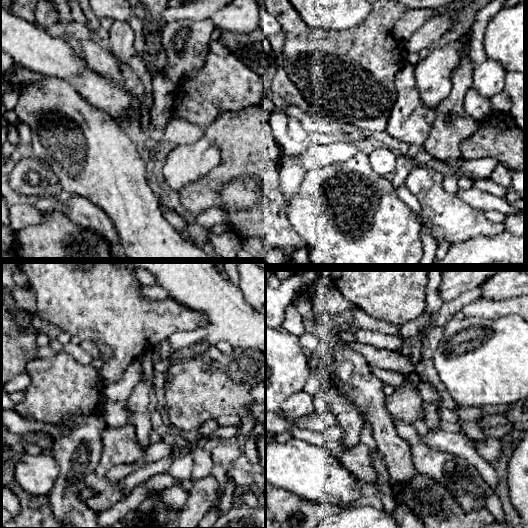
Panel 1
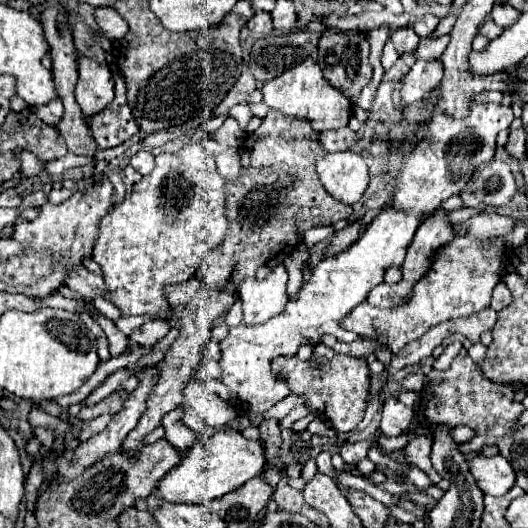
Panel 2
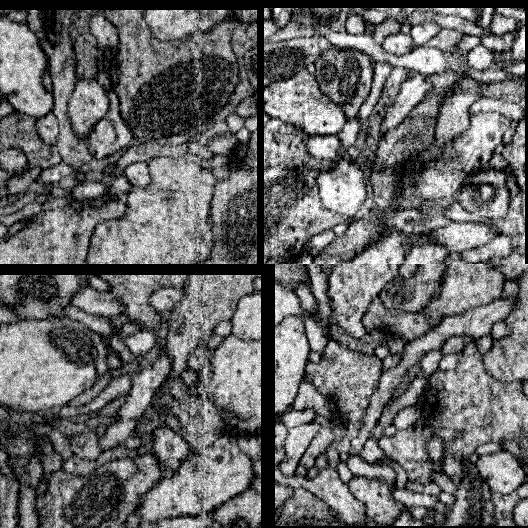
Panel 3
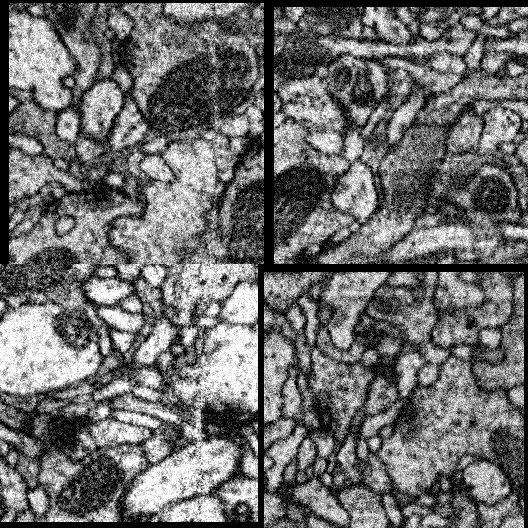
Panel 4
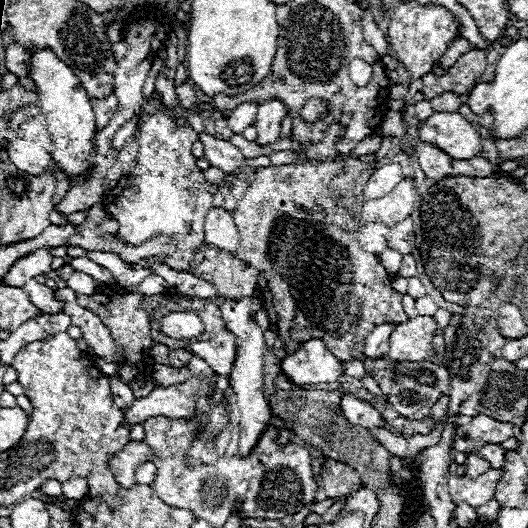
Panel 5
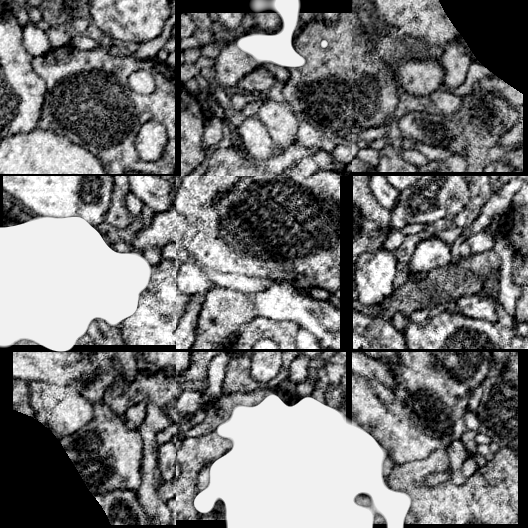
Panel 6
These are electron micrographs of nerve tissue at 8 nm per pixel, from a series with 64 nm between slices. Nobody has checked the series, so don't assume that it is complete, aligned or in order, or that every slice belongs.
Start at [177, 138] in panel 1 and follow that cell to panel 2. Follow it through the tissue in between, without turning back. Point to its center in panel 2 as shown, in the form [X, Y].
[347, 139]

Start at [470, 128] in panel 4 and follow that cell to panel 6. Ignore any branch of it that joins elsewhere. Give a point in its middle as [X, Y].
[483, 307]

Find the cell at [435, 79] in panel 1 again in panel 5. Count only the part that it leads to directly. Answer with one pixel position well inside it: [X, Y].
[452, 135]

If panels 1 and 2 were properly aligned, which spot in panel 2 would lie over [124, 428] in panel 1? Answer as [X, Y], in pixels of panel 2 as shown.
[405, 429]

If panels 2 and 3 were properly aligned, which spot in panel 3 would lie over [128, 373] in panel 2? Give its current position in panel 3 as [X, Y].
[124, 384]

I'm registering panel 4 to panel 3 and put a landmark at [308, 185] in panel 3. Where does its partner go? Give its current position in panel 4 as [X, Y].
[321, 183]

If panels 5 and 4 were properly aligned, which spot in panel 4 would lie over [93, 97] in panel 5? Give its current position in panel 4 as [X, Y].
[140, 466]

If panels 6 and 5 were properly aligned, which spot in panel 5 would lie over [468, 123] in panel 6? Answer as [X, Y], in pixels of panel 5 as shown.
[486, 381]

